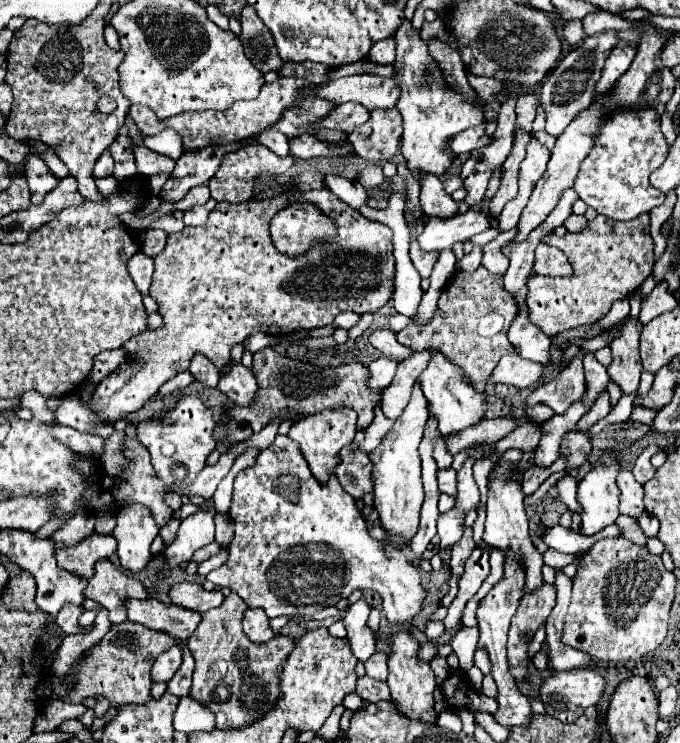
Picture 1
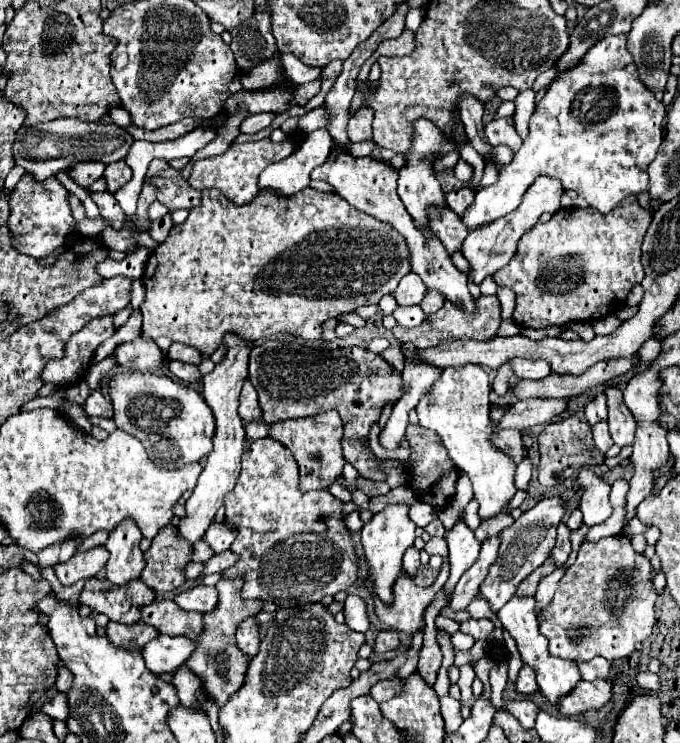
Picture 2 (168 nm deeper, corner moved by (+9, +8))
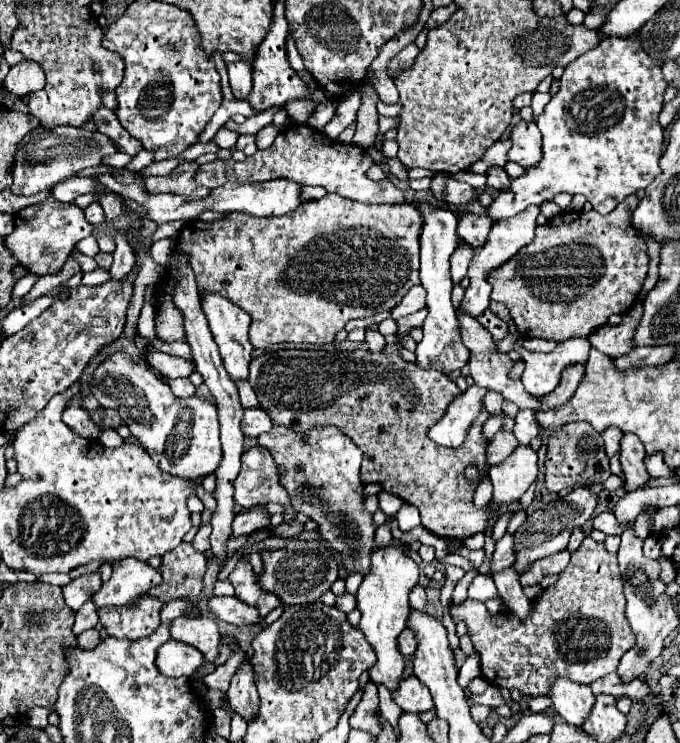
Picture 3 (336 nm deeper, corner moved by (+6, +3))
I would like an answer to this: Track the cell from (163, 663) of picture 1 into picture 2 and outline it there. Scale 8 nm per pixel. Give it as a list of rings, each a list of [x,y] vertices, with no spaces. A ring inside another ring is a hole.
[[[158,634],[154,640],[146,644],[142,656],[150,672],[162,674],[162,672],[174,672],[178,666],[182,666],[192,650],[194,650],[192,640],[184,636]]]

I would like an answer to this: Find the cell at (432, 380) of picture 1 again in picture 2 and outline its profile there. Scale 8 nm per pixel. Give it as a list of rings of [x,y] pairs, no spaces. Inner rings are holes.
[[[466,364],[460,368],[442,370],[440,378],[422,394],[416,412],[420,424],[428,430],[434,430],[450,456],[450,460],[468,474],[474,498],[480,504],[480,518],[488,520],[508,510],[512,496],[516,494],[514,476],[516,476],[516,462],[504,450],[492,444],[492,428],[490,428],[490,382],[488,374],[476,366]]]

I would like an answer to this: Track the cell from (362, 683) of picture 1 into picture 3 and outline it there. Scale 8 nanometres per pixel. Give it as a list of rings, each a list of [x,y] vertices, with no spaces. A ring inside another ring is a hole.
[[[407,677],[401,681],[399,689],[391,693],[393,701],[407,713],[421,713],[421,711],[433,711],[433,699],[429,689],[415,677]]]

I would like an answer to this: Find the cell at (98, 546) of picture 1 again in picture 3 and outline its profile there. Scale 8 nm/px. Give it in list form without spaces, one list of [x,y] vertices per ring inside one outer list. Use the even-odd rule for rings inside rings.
[[[91,573],[91,575],[83,575],[79,579],[73,579],[71,583],[67,583],[63,587],[63,597],[65,597],[65,603],[73,609],[73,611],[79,611],[81,605],[91,599],[97,591],[101,589],[101,579],[99,579],[99,573]]]

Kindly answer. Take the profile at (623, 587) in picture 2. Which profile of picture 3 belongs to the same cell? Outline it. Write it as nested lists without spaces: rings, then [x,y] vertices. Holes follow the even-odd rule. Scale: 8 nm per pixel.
[[[585,537],[583,545],[571,555],[571,563],[563,569],[557,583],[531,603],[533,611],[525,621],[517,619],[509,609],[489,613],[483,601],[469,597],[449,607],[451,619],[467,625],[467,635],[481,657],[481,673],[495,687],[517,689],[521,695],[537,697],[549,695],[557,677],[591,685],[595,679],[615,671],[623,653],[635,645],[623,613],[625,597],[617,555],[609,555],[605,545],[595,543],[591,537]],[[581,615],[595,621],[581,621]]]

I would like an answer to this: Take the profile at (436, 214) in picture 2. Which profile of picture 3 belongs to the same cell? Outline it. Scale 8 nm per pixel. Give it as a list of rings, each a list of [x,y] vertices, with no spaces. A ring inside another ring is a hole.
[[[461,243],[455,253],[451,255],[451,275],[453,275],[453,283],[459,285],[461,279],[467,275],[467,267],[469,267],[469,261],[473,257],[473,249],[465,243]]]

